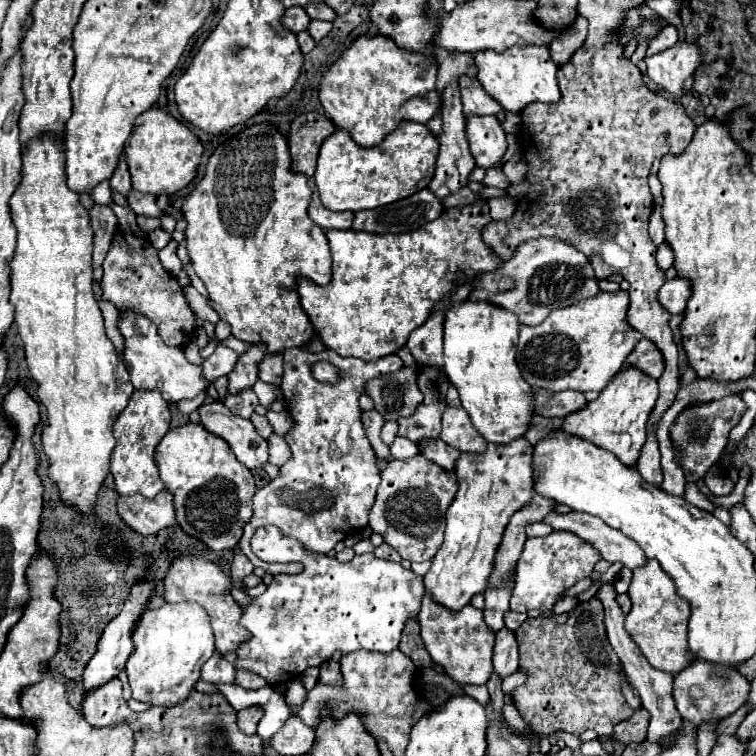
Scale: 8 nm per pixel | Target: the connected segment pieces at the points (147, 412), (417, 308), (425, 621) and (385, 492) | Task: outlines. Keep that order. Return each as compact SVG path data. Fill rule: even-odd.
M137 389L131 395L129 405L125 411L119 413L113 435L117 439L117 445L111 453L111 473L115 477L115 491L119 495L133 495L141 493L143 497L155 497L163 489L163 481L159 477L157 465L155 465L155 447L163 439L163 435L169 431L171 423L171 411L169 403L157 393L157 389Z
M475 201L471 205L445 209L435 221L409 233L373 235L355 233L351 229L327 231L333 255L333 281L321 287L309 279L299 279L301 307L327 349L333 349L343 357L359 357L363 361L393 355L407 343L409 333L427 321L433 305L453 289L457 273L465 273L467 279L473 279L475 275L497 271L501 267L501 259L487 249L481 239L481 229L487 223L491 223L487 201Z
M429 595L423 597L423 607L419 613L421 637L425 647L435 663L443 667L443 671L457 683L463 685L485 685L493 675L493 645L495 633L485 625L483 611L471 607L463 607L459 613L453 613L441 605L437 605Z
M417 455L407 461L389 461L381 471L381 485L377 489L375 505L371 507L369 527L373 533L383 535L401 559L427 561L431 559L443 541L445 511L457 493L457 479L453 471L441 469L437 463Z

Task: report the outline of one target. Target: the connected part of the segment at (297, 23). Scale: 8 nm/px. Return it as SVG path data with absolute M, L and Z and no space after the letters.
M289 7L285 9L283 17L281 17L281 25L285 25L285 29L293 31L293 33L299 33L299 31L305 31L307 25L309 25L309 17L305 13L303 7Z

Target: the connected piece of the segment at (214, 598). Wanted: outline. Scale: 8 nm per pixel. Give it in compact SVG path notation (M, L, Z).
M185 555L185 557L175 557L169 571L165 573L165 581L163 581L163 599L167 603L179 603L179 601L195 601L199 603L209 619L211 619L211 627L215 633L215 647L219 653L229 653L229 651L237 651L239 643L243 643L245 639L249 639L249 633L245 627L239 625L241 619L241 607L237 605L237 601L233 599L233 595L229 593L231 581L229 577L219 569L219 565L203 559L203 557L193 557L193 555Z

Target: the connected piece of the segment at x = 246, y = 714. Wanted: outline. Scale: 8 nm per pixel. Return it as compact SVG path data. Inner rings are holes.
M247 707L247 709L241 709L241 711L239 711L239 715L237 715L237 725L239 725L239 729L241 729L243 733L253 735L261 717L263 717L263 709L261 709L261 707Z

